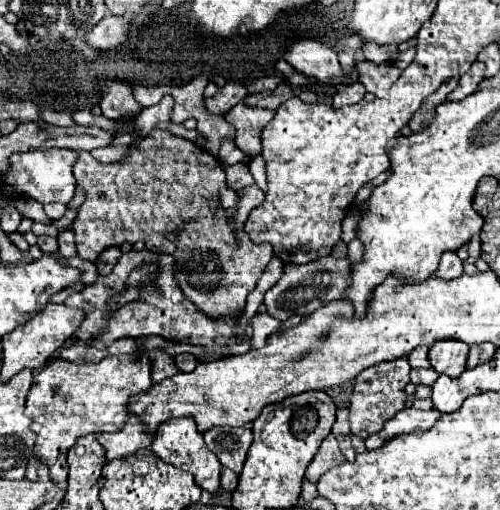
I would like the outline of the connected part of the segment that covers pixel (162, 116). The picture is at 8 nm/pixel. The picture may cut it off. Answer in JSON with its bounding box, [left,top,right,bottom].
[72,96,274,320]

